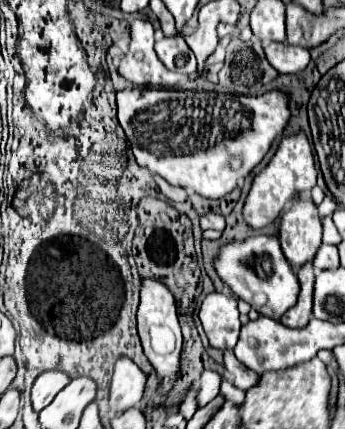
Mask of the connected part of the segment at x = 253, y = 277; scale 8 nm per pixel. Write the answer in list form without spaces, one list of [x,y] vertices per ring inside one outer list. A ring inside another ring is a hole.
[[[255,235],[245,241],[227,243],[221,247],[215,269],[239,299],[247,301],[265,317],[281,319],[281,315],[297,302],[299,279],[295,269],[287,263],[275,235]]]

